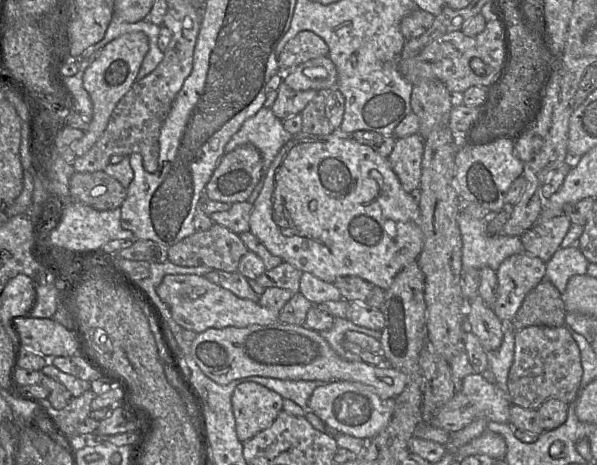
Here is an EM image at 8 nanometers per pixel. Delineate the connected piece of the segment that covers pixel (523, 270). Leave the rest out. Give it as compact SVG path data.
M526 252L506 258L496 270L497 300L492 310L510 324L527 294L546 279L546 263Z

